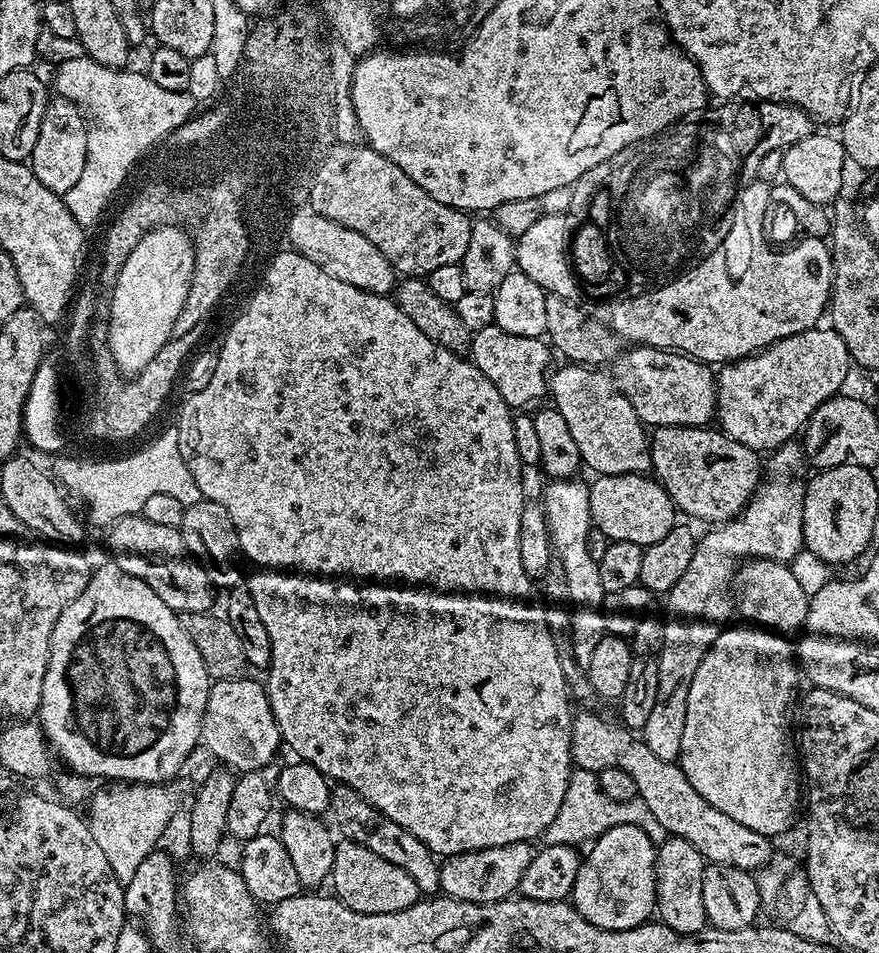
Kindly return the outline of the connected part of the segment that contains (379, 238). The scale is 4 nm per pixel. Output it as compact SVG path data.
M360 142L333 143L319 157L308 204L318 215L370 238L401 277L427 278L438 266L459 264L470 243L473 217L469 213L430 198L402 166L394 166L390 158Z

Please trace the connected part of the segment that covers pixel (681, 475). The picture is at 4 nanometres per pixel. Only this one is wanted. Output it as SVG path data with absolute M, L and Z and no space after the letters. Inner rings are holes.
M666 426L657 428L650 436L652 472L655 479L670 494L672 503L681 513L705 520L715 526L732 520L756 494L762 483L761 453L734 442L734 438L712 426L687 428Z

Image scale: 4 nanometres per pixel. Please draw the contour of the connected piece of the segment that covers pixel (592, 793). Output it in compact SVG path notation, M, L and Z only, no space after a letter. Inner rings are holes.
M576 770L568 780L566 798L562 798L562 806L558 806L558 814L544 831L542 840L544 844L587 845L606 834L611 827L623 824L642 829L655 846L663 844L668 837L665 827L640 797L637 796L630 802L614 802L614 798L606 798L606 794L602 794L597 773Z

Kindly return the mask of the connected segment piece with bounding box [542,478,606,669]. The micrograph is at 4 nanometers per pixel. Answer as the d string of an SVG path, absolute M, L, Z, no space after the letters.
M580 478L567 480L552 480L544 488L542 503L548 529L552 535L554 555L562 558L562 570L566 570L567 581L570 586L569 601L573 605L585 604L580 613L572 617L572 634L574 655L578 662L586 669L590 666L590 657L594 654L598 642L606 635L604 630L604 613L600 607L604 602L602 581L598 579L596 560L590 558L590 550L586 546L586 534L592 529L592 515L588 501L589 485L583 484Z

